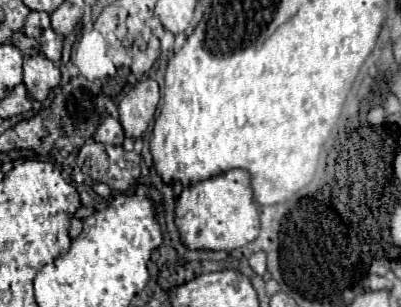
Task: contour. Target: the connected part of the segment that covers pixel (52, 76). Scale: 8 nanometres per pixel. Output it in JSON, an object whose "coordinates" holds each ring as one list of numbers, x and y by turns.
{"coordinates":[[43,55,27,57,23,61,23,83,35,97,35,101,45,101,49,91,61,81,59,67]]}

